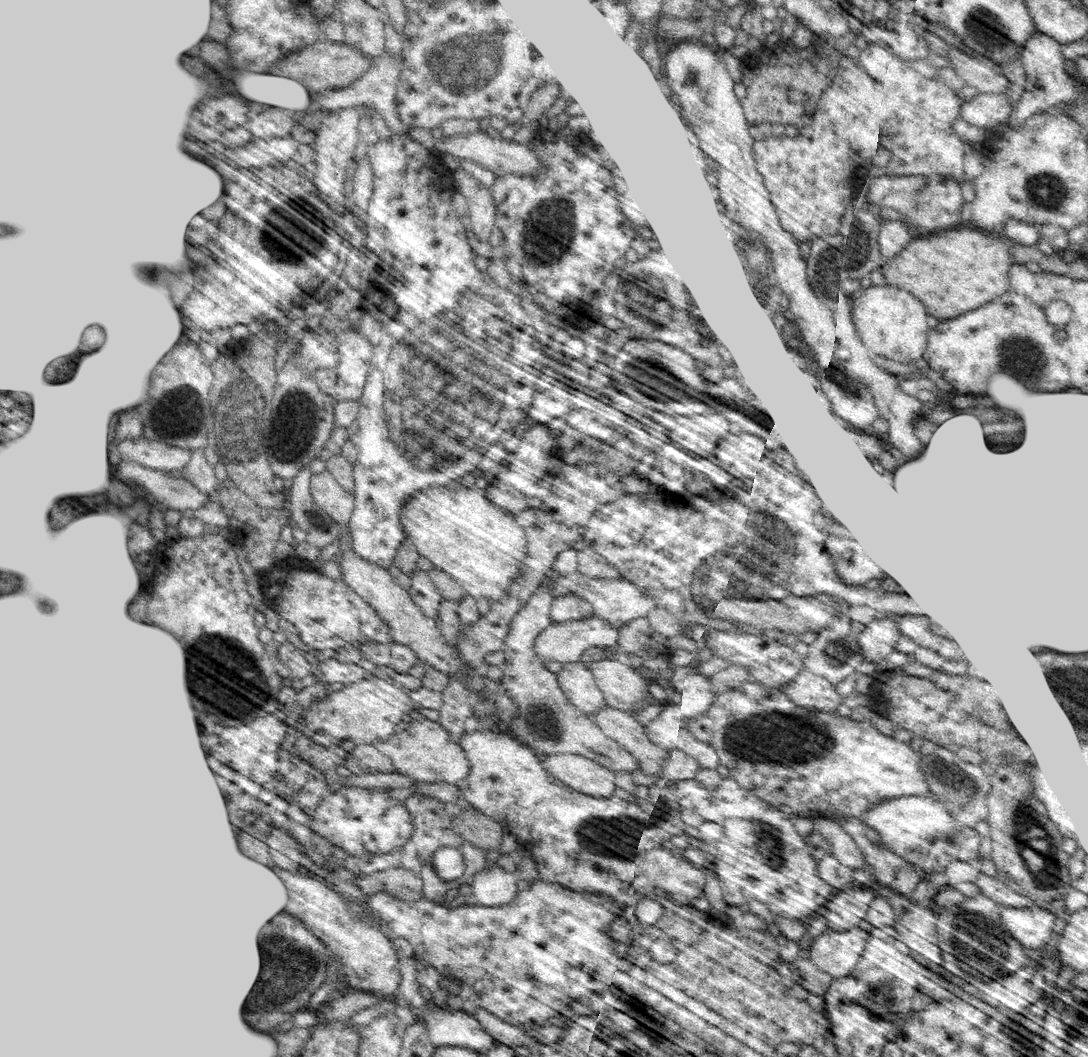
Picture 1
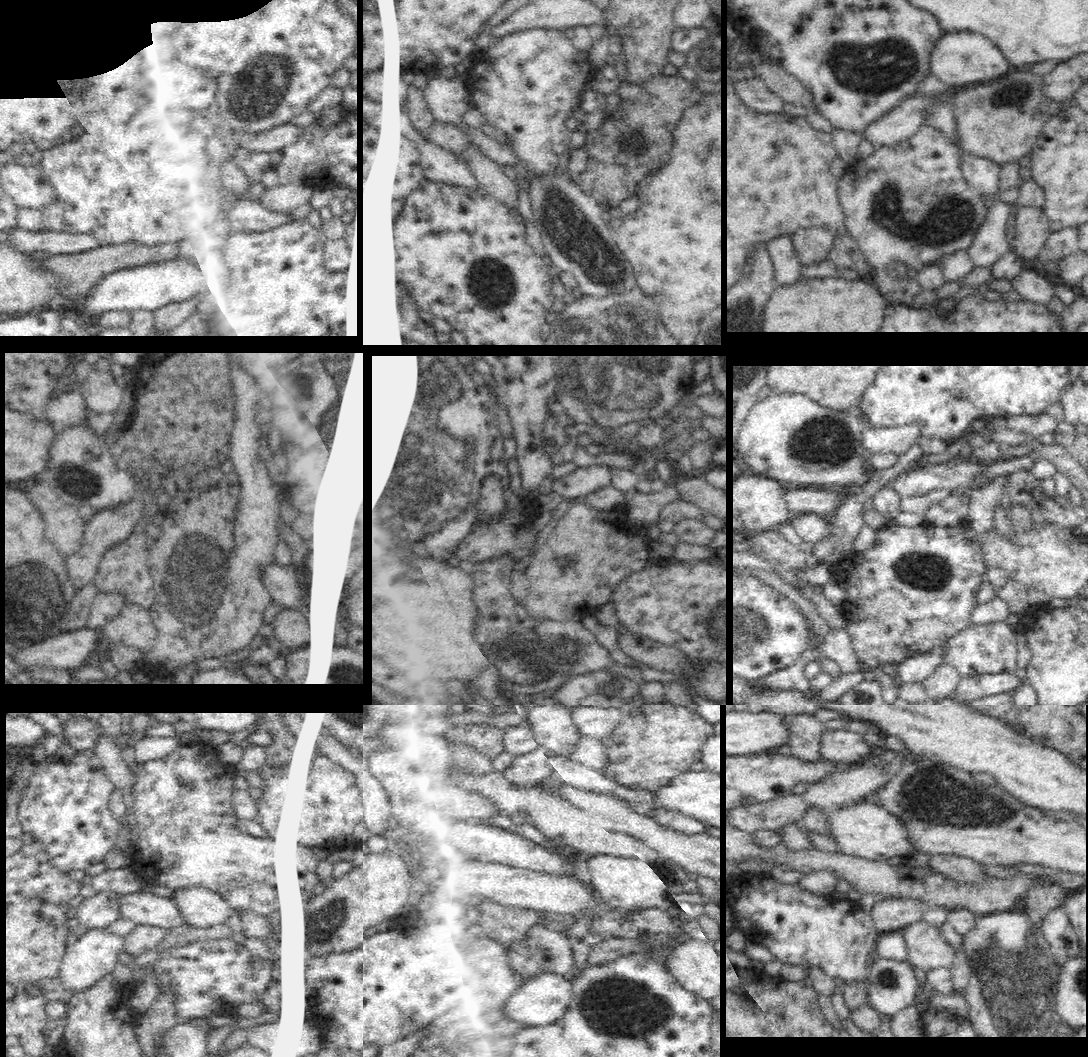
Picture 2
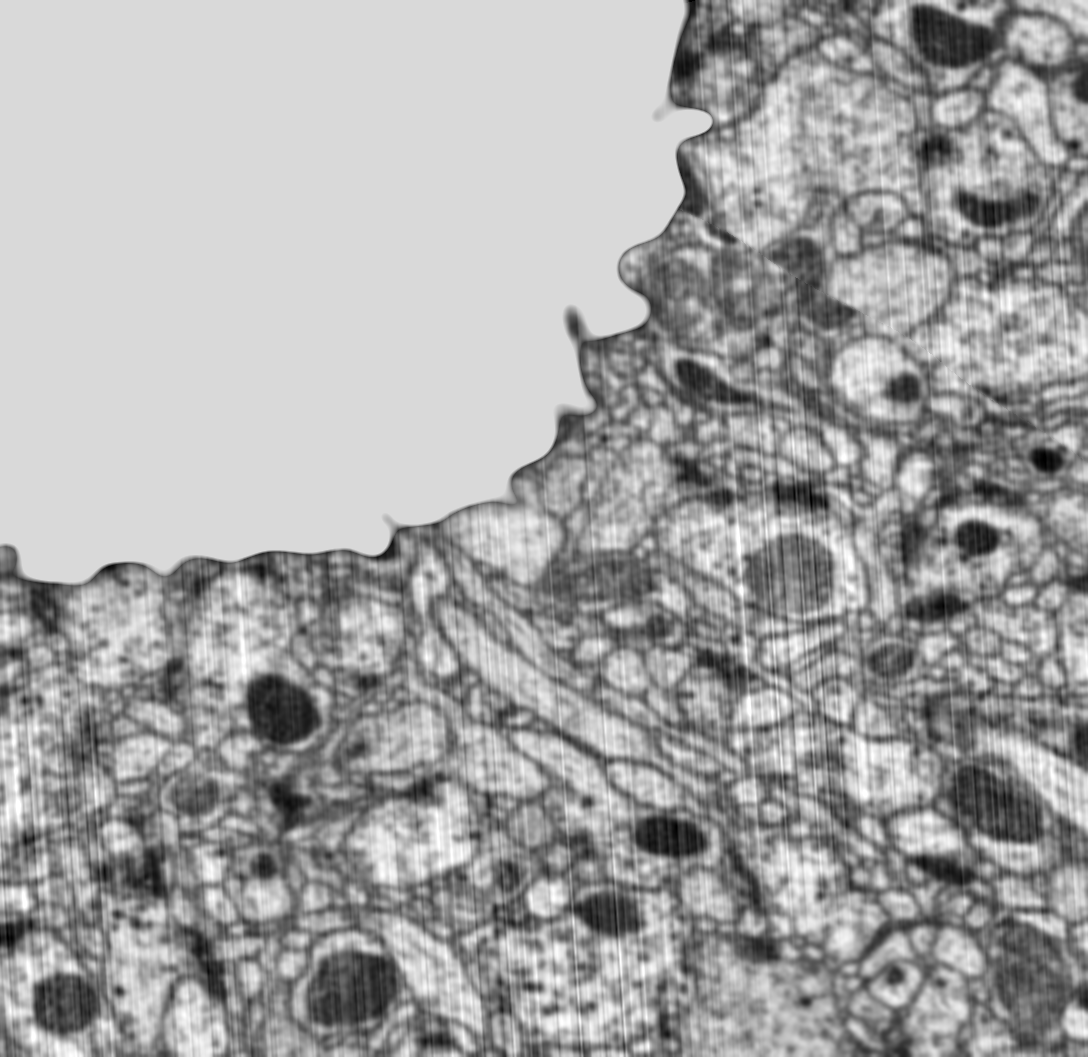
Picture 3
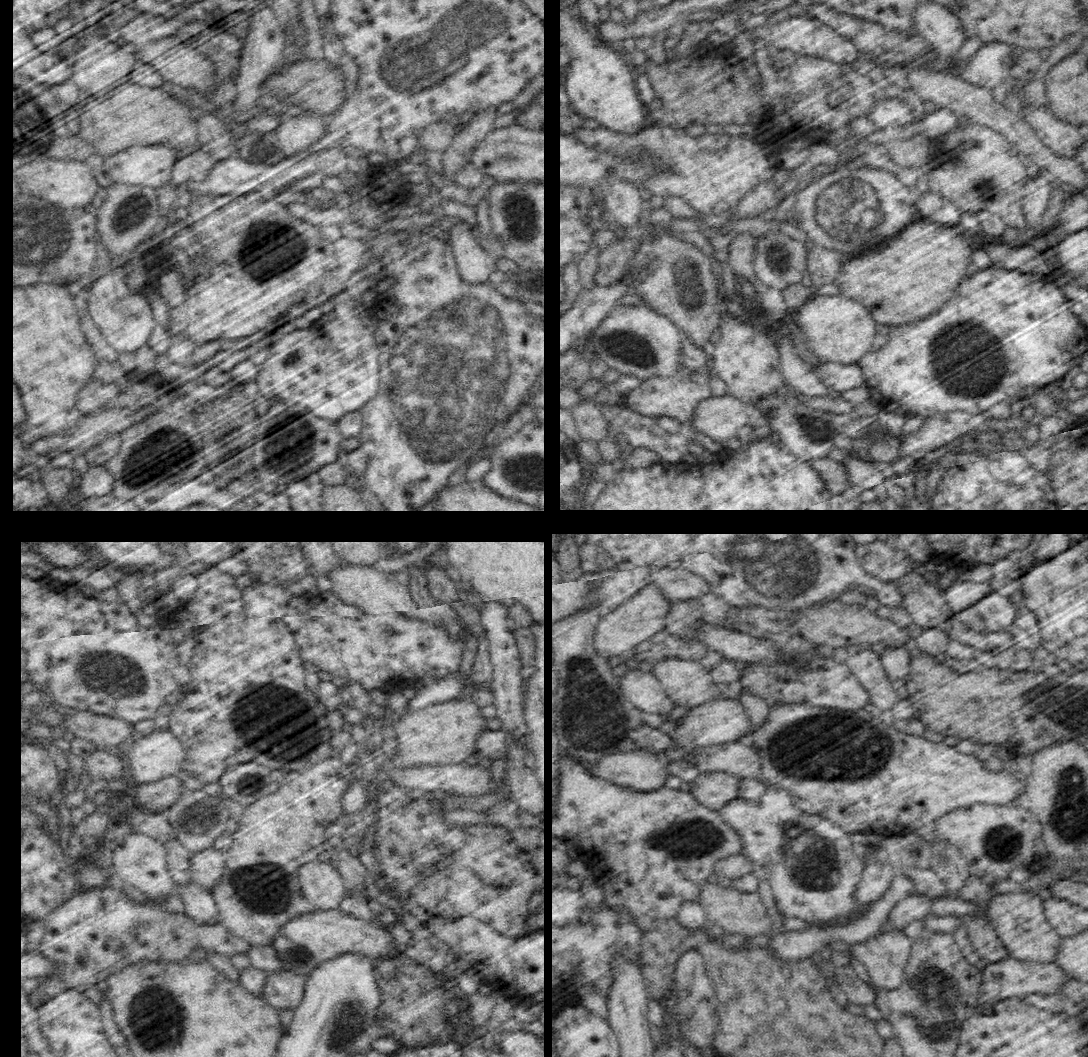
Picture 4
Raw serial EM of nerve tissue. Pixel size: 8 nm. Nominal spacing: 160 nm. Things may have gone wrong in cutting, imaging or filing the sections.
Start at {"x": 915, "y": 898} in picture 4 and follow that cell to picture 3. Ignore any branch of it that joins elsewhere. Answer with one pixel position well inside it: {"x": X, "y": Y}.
{"x": 896, "y": 946}

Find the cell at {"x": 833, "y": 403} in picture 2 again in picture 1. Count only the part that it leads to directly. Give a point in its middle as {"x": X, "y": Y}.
{"x": 961, "y": 269}

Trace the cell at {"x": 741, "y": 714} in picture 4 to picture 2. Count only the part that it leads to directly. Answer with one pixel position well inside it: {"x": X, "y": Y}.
{"x": 736, "y": 734}

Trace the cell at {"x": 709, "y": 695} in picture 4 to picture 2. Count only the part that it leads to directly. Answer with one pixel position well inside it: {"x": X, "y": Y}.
{"x": 595, "y": 721}

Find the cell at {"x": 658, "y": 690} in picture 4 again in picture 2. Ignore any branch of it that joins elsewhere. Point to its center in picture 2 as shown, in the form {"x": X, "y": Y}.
{"x": 552, "y": 726}

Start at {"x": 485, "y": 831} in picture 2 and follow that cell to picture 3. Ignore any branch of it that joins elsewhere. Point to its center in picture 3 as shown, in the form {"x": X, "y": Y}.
{"x": 639, "y": 848}

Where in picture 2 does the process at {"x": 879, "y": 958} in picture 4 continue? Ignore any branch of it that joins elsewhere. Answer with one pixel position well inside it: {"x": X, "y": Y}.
{"x": 892, "y": 986}

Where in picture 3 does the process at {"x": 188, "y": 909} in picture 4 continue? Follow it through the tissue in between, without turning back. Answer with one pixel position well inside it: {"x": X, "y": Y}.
{"x": 216, "y": 903}

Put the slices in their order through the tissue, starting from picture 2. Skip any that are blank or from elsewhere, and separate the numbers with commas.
2, 3, 1, 4

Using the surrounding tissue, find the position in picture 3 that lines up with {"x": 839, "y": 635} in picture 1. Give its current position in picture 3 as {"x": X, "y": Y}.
{"x": 886, "y": 654}

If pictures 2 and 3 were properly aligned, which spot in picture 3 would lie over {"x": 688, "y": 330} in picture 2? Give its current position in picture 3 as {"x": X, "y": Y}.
{"x": 789, "y": 287}

